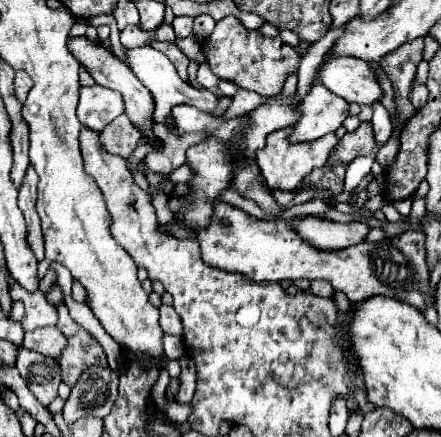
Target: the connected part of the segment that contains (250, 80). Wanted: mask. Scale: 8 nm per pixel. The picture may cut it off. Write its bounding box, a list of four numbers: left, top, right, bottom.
[201,17,299,97]

